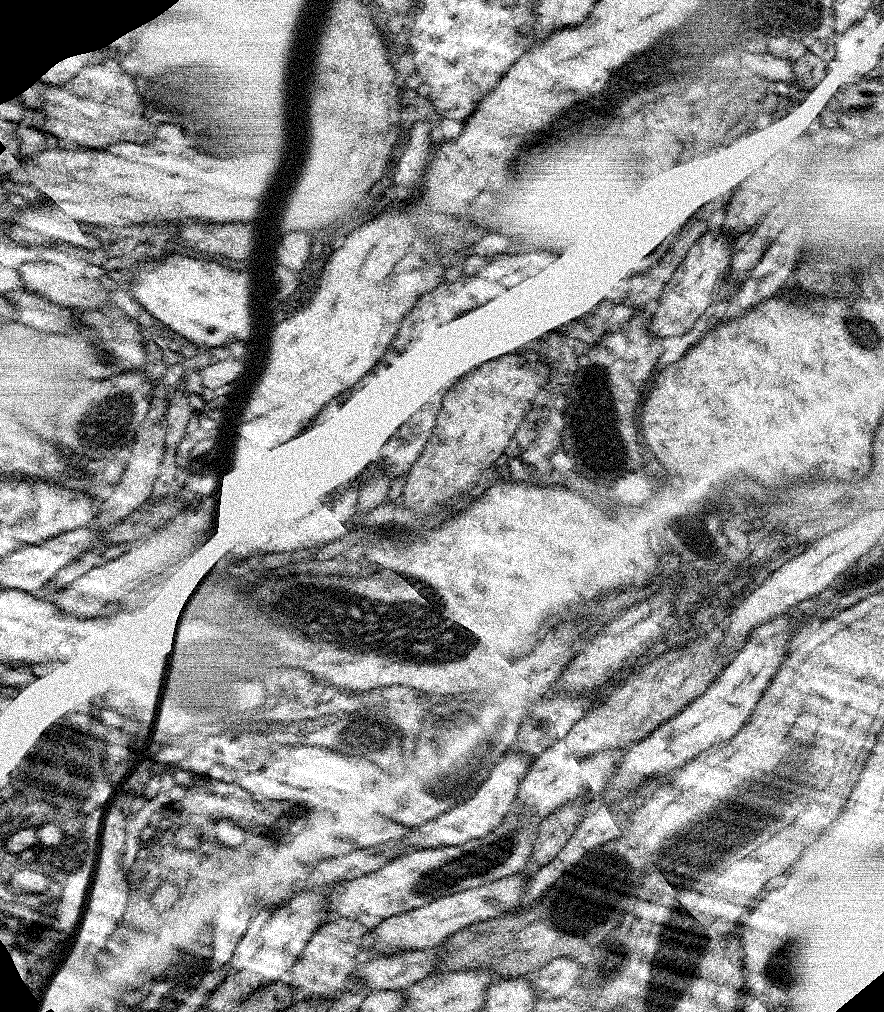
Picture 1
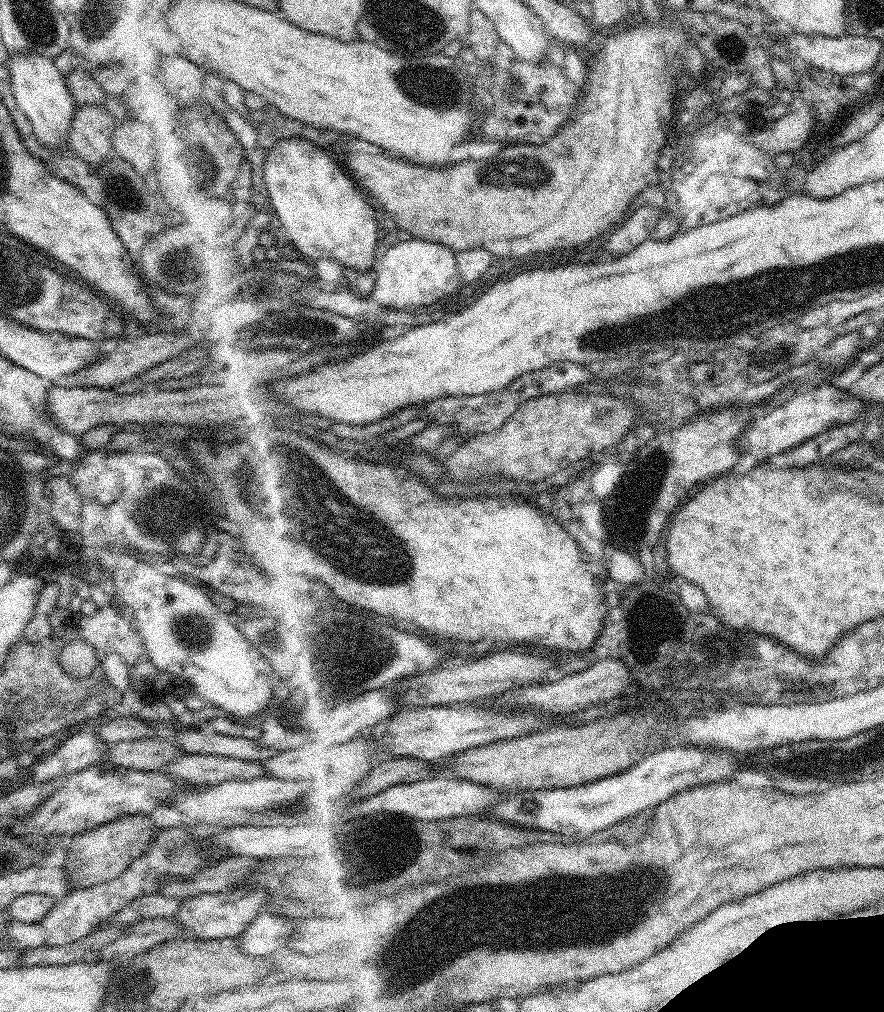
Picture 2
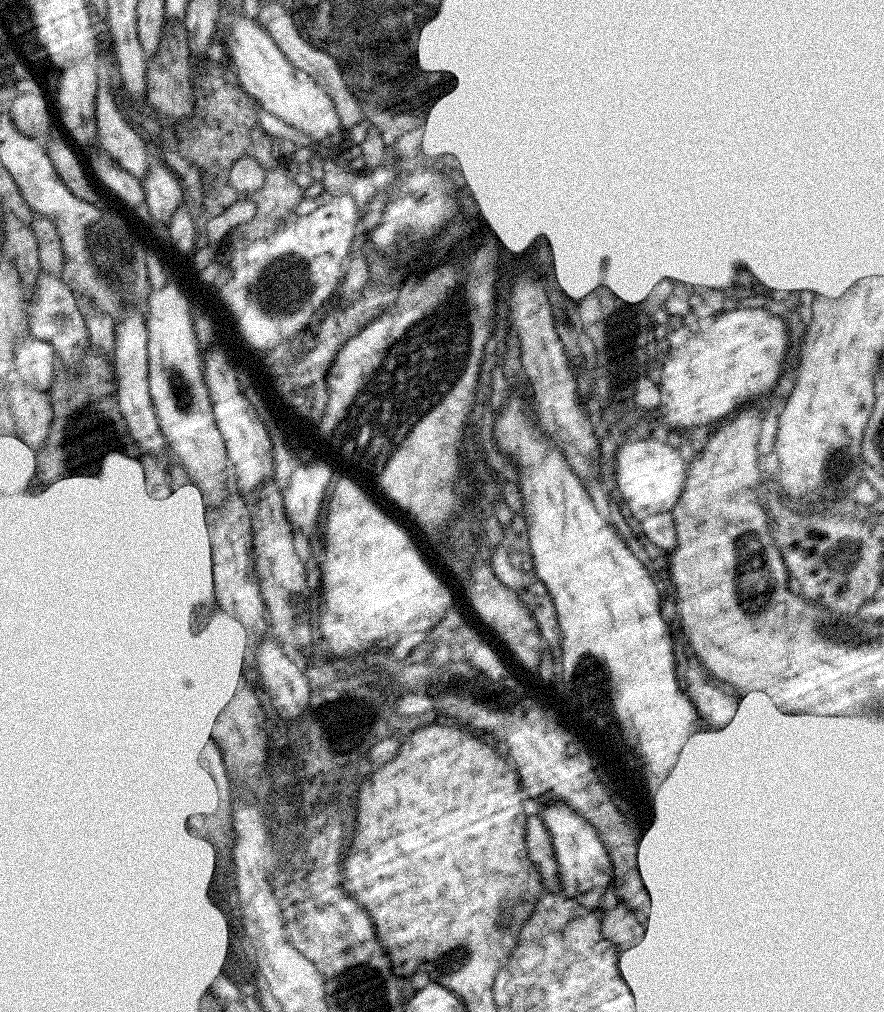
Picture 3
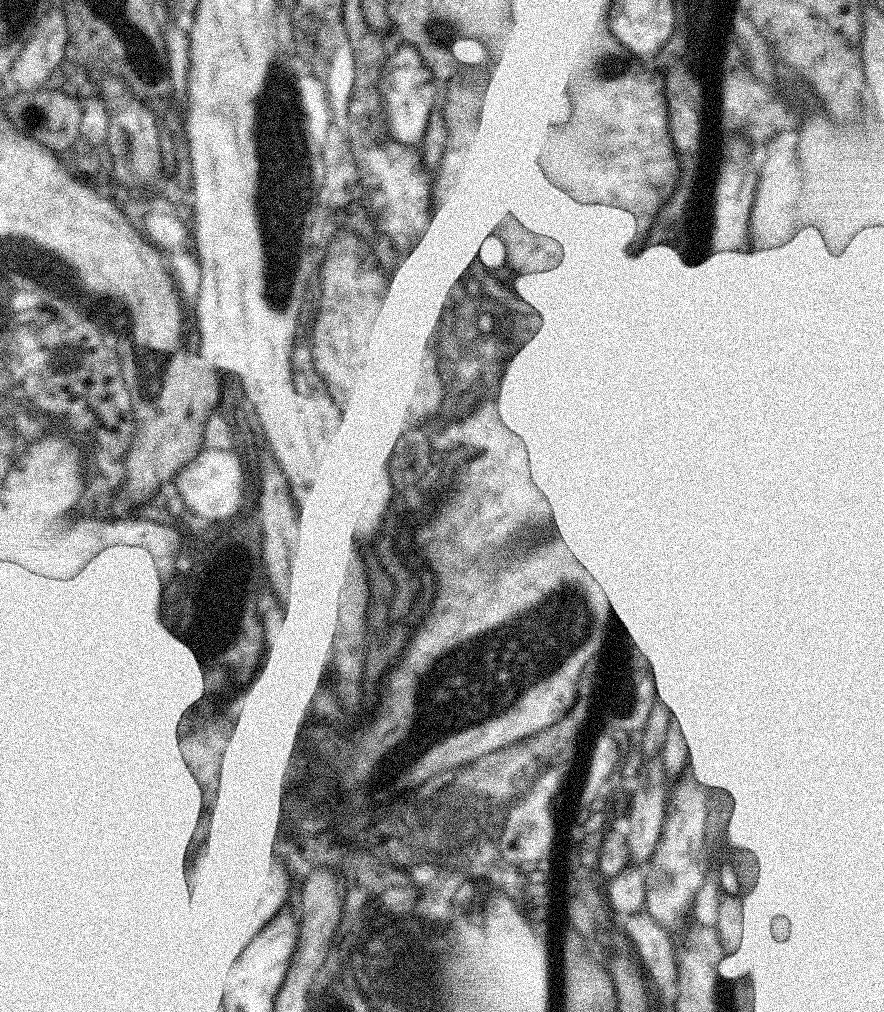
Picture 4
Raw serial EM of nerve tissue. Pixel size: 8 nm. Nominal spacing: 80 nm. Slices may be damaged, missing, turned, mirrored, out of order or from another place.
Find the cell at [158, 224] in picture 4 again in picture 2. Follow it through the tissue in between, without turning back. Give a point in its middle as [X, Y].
[641, 224]

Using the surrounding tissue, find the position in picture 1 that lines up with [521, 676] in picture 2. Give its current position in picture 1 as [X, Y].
[601, 621]

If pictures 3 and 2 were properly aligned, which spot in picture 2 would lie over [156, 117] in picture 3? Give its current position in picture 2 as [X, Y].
[22, 754]

